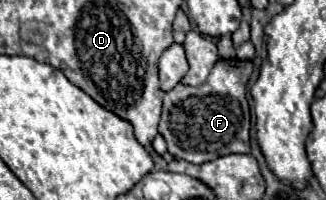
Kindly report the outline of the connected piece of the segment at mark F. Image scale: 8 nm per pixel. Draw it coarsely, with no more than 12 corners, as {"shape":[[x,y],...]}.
{"shape":[[219,59],[163,97],[175,159],[249,153],[251,61]]}

